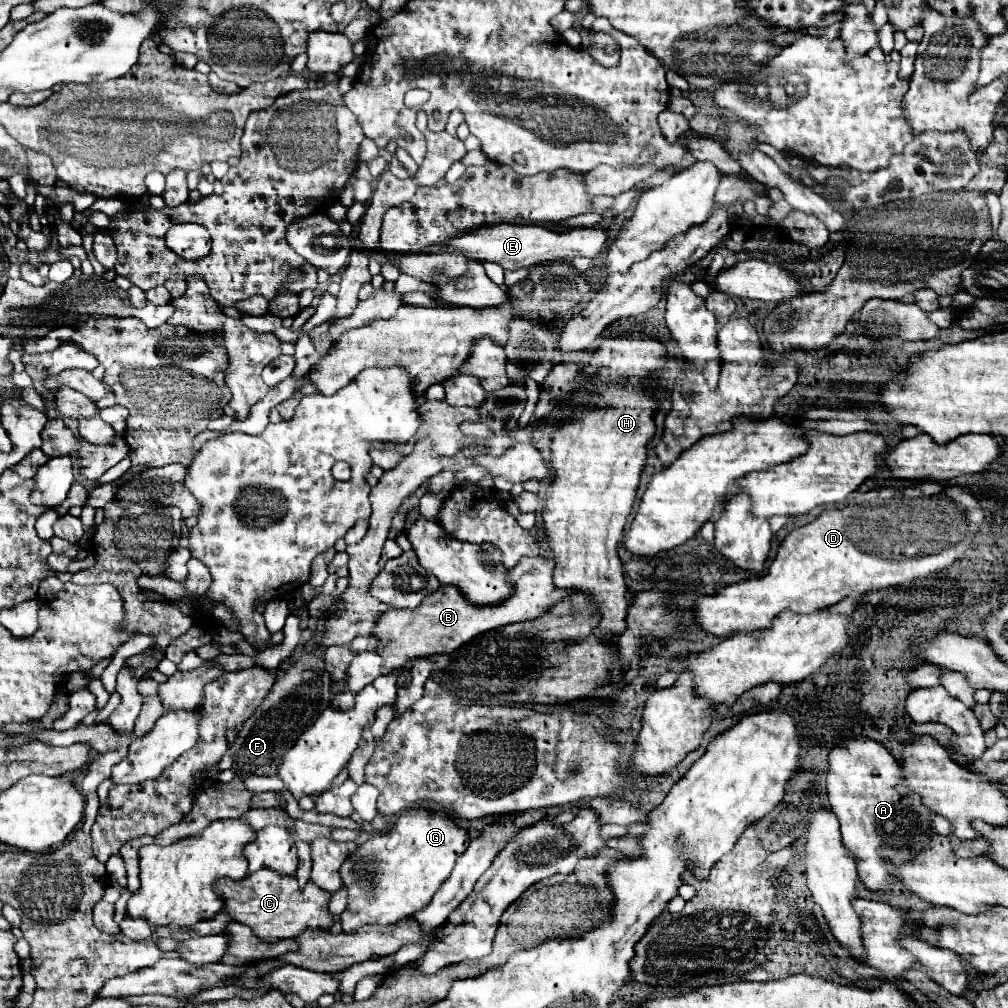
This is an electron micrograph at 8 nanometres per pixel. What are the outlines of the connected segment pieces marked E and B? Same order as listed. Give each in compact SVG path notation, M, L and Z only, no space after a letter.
M491 225L491 227L477 227L469 233L447 241L451 251L461 251L471 259L479 261L495 261L503 269L521 269L541 261L551 259L573 259L573 257L599 257L607 251L609 239L605 229L565 229L565 231L551 231L541 225Z
M523 557L513 569L507 571L509 581L513 583L513 595L497 605L473 605L457 589L457 585L443 585L435 593L425 597L417 611L389 609L377 619L377 629L373 631L377 637L381 637L377 651L383 657L383 675L391 673L393 669L405 667L407 661L417 657L451 653L489 629L543 617L555 603L575 593L573 589L557 589L553 585L553 569L555 559L551 557Z

